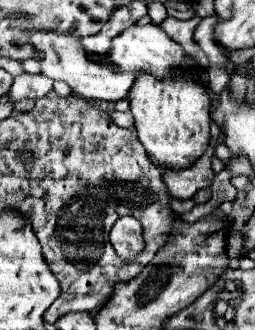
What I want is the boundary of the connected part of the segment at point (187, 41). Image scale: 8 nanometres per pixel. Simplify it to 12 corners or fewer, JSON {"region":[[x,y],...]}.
{"region":[[199,16],[168,17],[159,27],[207,69],[209,61],[193,40]]}

